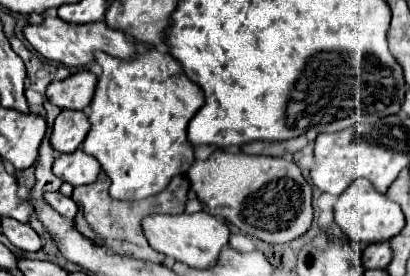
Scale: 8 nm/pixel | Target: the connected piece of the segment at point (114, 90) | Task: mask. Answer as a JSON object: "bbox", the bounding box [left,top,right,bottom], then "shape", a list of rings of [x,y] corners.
{"bbox":[81,49,203,199],"shape":[[[149,49],[135,61],[121,61],[107,53],[95,53],[103,67],[91,103],[91,131],[81,149],[93,155],[111,177],[113,199],[145,199],[161,193],[175,175],[185,175],[193,165],[193,145],[187,141],[187,125],[203,105],[203,91],[187,79],[181,65],[169,55]]]}

